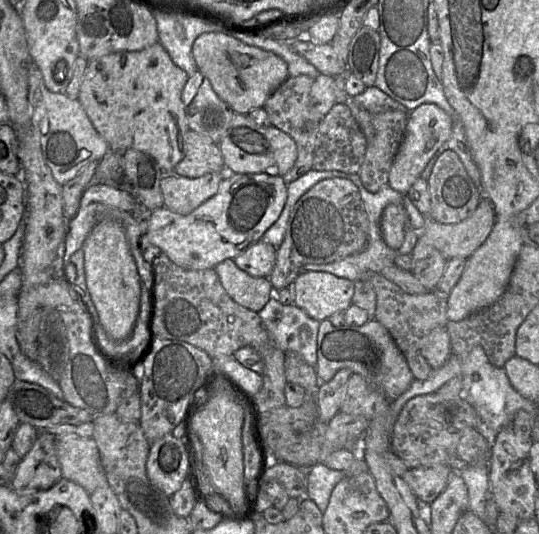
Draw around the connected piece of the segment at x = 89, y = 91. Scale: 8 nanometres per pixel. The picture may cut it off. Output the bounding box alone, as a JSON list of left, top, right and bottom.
[77,42,189,173]

